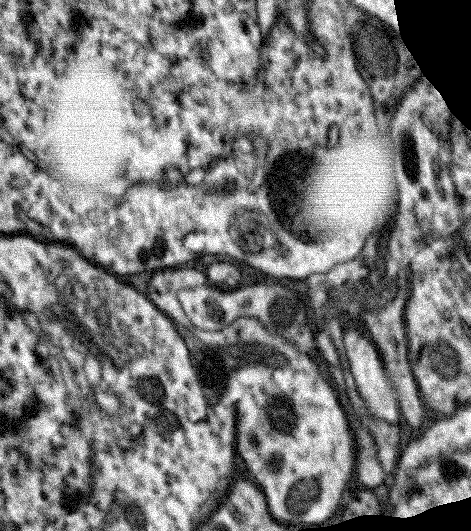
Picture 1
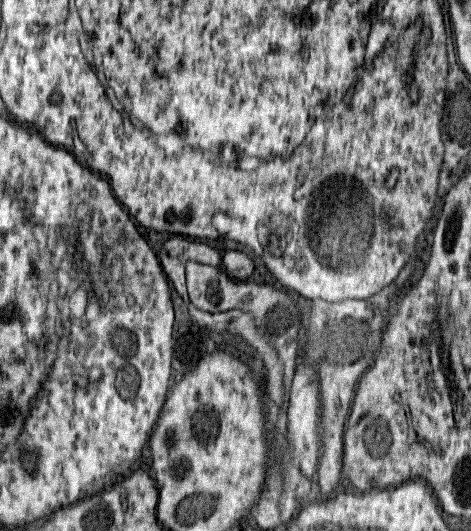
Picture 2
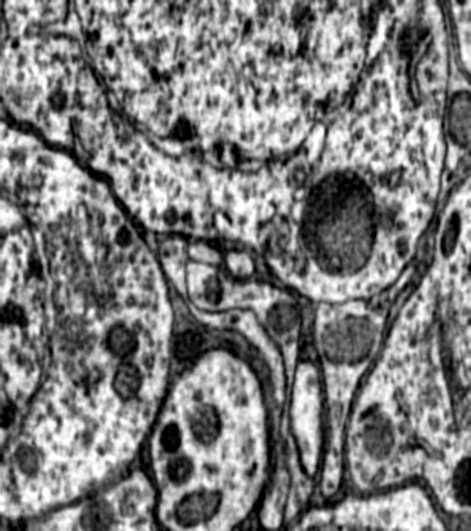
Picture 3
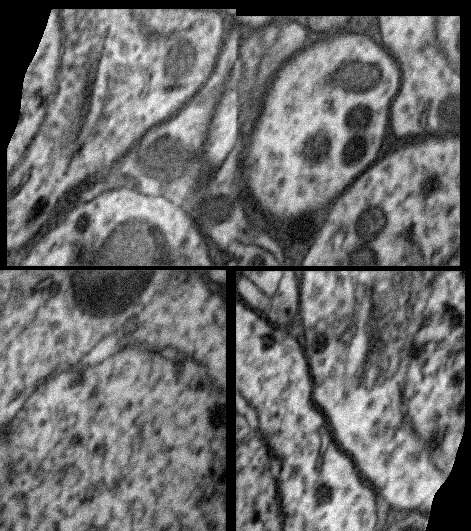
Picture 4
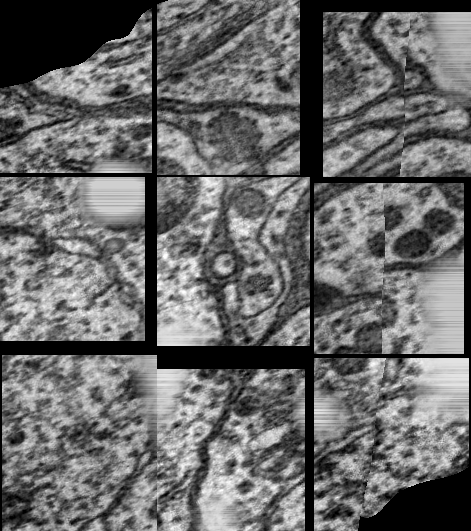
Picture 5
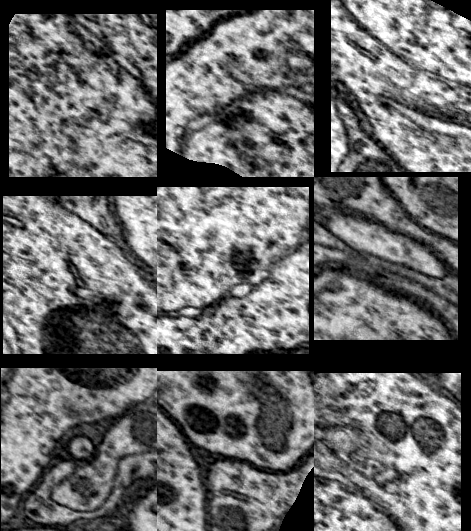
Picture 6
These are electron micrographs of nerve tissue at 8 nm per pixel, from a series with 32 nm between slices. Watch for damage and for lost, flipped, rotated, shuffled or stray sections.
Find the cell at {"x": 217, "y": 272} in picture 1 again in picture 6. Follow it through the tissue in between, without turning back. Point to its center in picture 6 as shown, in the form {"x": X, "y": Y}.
{"x": 80, "y": 446}

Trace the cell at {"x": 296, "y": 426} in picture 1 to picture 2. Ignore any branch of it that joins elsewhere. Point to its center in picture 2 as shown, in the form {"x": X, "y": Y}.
{"x": 230, "y": 465}

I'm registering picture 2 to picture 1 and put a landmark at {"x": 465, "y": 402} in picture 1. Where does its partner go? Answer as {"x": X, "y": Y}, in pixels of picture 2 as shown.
{"x": 380, "y": 485}

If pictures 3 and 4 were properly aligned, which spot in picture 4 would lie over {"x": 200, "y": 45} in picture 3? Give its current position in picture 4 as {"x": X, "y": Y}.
{"x": 167, "y": 485}

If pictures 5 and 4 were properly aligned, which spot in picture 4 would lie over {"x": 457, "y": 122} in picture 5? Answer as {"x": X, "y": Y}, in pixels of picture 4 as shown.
{"x": 292, "y": 35}

